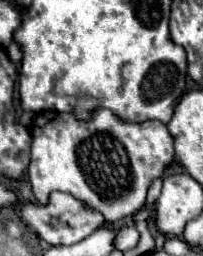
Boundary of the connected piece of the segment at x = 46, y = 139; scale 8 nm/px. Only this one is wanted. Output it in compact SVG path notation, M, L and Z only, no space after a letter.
M97 110L93 120L79 122L73 114L59 112L41 112L35 116L31 130L31 164L29 164L29 182L33 186L33 194L41 206L49 202L49 194L53 190L61 190L73 194L83 206L97 210L103 214L105 224L117 224L119 220L133 216L147 198L147 190L155 178L163 178L165 170L171 166L175 158L173 138L165 124L161 122L145 122L145 124L127 124L121 122L111 110Z

